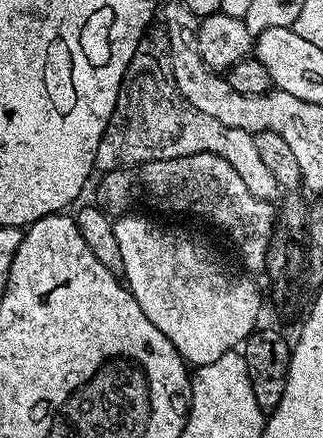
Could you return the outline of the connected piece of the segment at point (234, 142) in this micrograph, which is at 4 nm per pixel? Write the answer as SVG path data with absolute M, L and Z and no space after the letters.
M149 28L141 36L137 52L133 52L133 60L129 60L129 68L119 86L113 116L101 136L101 144L97 144L95 170L138 168L144 162L169 160L197 152L209 152L229 160L229 164L237 168L237 176L245 180L245 188L249 188L255 198L268 193L269 175L261 164L261 155L257 153L255 135L226 126L205 112L197 112L197 108L183 99L173 80L167 31Z

